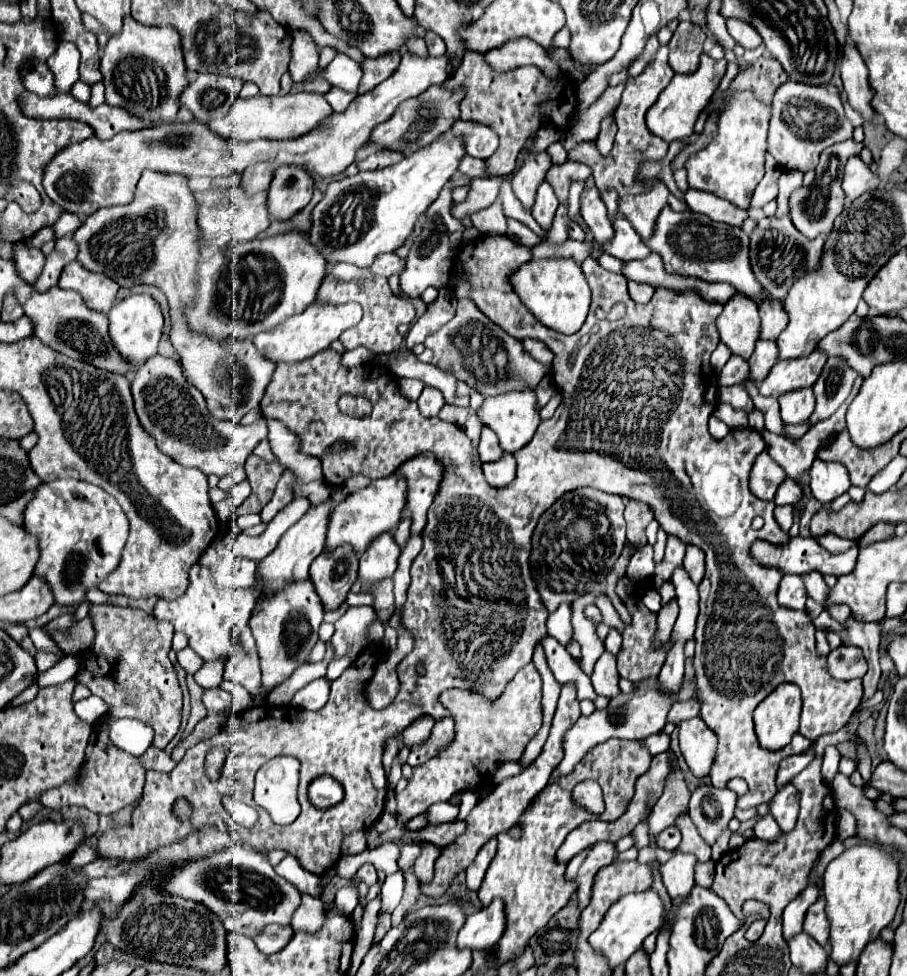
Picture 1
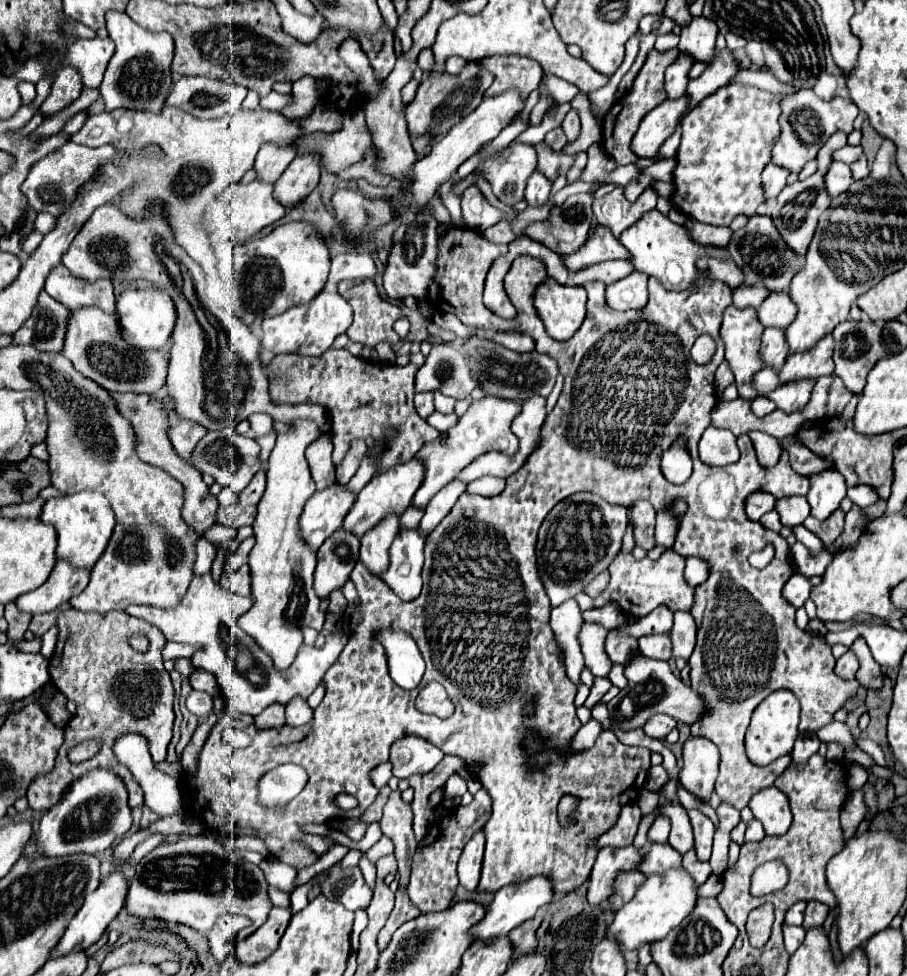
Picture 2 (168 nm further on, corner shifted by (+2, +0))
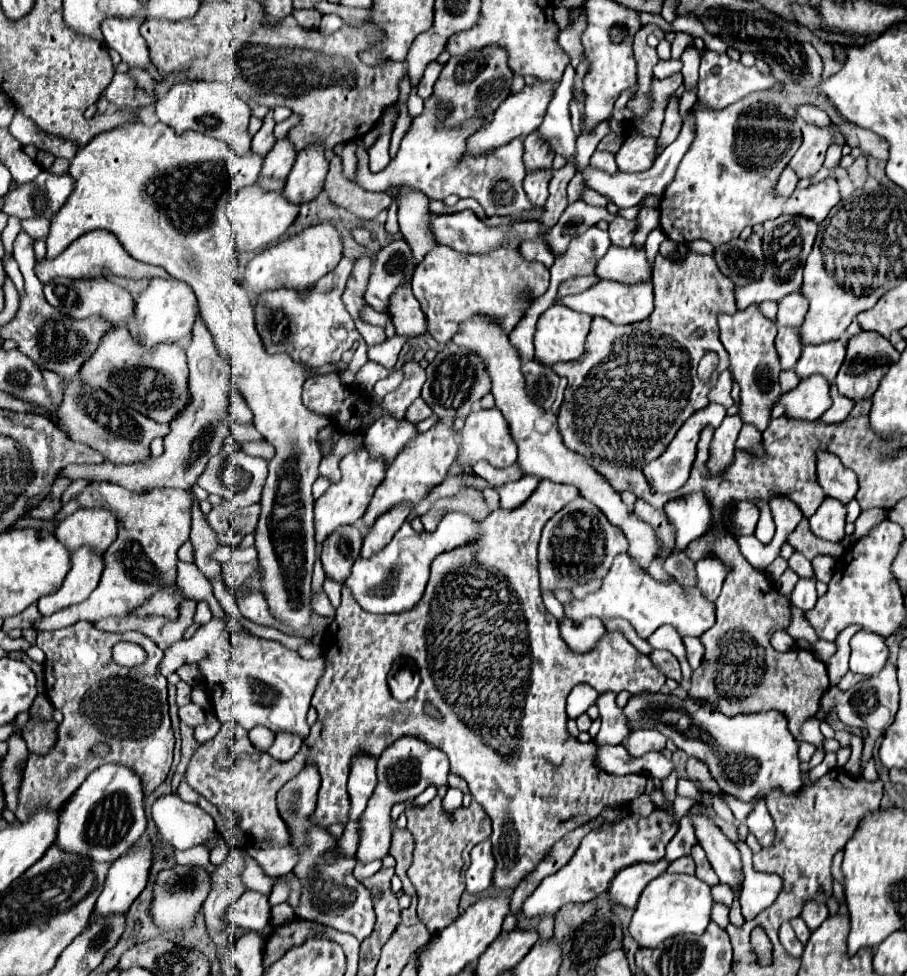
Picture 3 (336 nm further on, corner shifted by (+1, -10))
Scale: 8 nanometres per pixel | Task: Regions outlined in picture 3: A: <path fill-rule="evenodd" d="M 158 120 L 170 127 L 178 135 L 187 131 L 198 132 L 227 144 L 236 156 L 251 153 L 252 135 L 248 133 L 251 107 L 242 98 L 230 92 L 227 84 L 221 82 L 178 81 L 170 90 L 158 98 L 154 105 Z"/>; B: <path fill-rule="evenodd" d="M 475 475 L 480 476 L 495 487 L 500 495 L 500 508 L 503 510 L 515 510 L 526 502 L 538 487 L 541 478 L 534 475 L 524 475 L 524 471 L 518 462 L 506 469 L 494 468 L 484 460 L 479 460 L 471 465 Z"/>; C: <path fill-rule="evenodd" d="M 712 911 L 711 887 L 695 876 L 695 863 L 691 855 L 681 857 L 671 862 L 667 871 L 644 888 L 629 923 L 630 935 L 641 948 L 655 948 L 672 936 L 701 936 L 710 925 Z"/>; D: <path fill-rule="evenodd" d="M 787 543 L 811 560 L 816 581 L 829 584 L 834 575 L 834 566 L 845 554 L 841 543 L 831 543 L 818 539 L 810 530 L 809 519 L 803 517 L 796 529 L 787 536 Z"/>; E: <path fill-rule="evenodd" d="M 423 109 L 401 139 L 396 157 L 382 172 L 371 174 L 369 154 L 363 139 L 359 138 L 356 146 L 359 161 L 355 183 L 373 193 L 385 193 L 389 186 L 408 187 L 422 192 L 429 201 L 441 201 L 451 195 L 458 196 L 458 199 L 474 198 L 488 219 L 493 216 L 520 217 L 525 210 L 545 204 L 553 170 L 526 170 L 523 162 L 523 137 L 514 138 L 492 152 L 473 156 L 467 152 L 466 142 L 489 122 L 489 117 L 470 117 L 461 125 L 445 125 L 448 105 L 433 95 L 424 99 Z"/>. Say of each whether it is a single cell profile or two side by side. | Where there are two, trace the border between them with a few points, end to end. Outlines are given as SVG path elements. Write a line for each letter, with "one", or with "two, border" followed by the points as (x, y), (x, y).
A: one
B: two, border (523, 474), (513, 481), (507, 481), (495, 487)
C: two, border (666, 871), (680, 873), (694, 875)
D: two, border (811, 560), (816, 555), (823, 553), (830, 555), (836, 561)
E: two, border (527, 171), (523, 177), (522, 188), (524, 194), (534, 207)

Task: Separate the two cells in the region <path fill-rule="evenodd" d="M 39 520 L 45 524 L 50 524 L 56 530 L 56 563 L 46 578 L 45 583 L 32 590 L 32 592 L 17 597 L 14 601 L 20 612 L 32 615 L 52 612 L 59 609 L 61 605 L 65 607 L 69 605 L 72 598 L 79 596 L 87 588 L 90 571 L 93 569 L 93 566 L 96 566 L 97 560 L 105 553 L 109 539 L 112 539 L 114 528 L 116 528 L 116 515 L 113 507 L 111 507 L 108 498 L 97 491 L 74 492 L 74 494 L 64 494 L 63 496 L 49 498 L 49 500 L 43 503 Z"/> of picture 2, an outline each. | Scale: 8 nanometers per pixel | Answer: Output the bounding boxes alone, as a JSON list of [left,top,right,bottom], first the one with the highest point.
[[39,491,116,570],[14,561,89,615]]

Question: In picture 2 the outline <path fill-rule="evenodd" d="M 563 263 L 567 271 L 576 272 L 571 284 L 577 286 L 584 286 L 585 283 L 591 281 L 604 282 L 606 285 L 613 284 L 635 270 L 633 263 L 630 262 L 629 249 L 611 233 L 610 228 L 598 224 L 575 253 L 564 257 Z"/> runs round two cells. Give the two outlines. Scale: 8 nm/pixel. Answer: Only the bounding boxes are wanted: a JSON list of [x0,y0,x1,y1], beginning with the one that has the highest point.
[[563,224,630,272],[572,259,635,286]]

